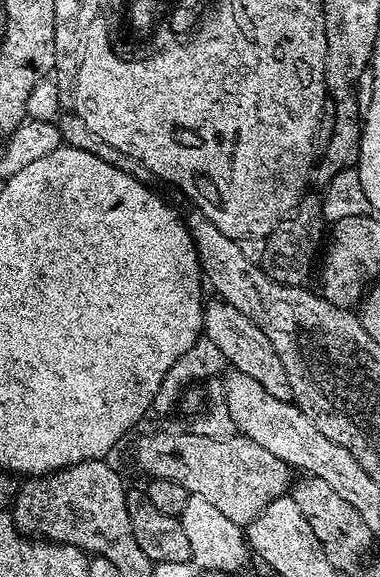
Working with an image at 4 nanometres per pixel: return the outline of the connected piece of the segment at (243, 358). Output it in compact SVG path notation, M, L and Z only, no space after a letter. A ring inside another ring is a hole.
M222 300L208 301L203 307L203 334L206 339L212 341L220 350L224 363L230 369L237 370L257 380L269 396L275 396L277 400L292 401L291 389L289 388L289 376L285 376L285 368L278 358L277 352L273 352L273 344L269 344L269 336L245 316L245 312L237 312L233 304Z

